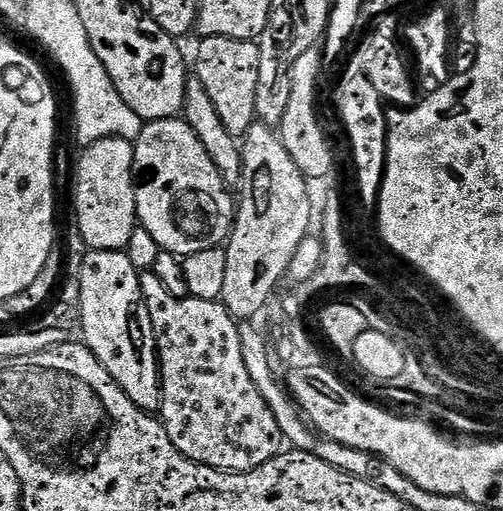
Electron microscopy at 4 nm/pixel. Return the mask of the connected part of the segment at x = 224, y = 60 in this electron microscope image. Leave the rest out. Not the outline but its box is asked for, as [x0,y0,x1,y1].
[194,38,260,139]

